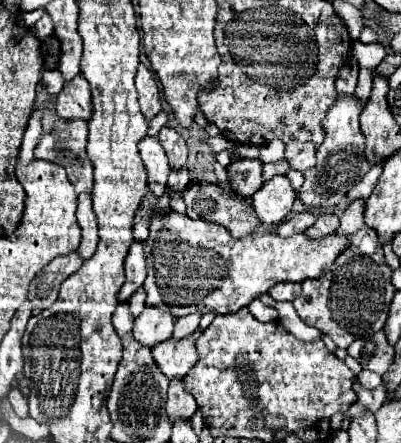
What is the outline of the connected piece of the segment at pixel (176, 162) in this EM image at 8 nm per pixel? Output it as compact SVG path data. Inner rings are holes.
M164 126L158 134L158 140L160 140L160 144L168 156L170 168L182 170L186 166L186 160L188 160L188 148L186 148L184 138L178 132L174 132L170 126Z

